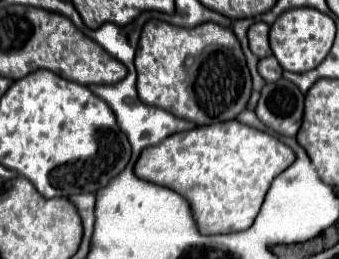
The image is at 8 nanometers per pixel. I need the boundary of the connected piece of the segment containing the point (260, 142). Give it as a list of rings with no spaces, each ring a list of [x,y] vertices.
[[[230,120],[172,134],[158,146],[144,148],[134,164],[134,174],[184,196],[202,234],[226,234],[252,226],[270,182],[294,158],[294,152],[278,138]]]

